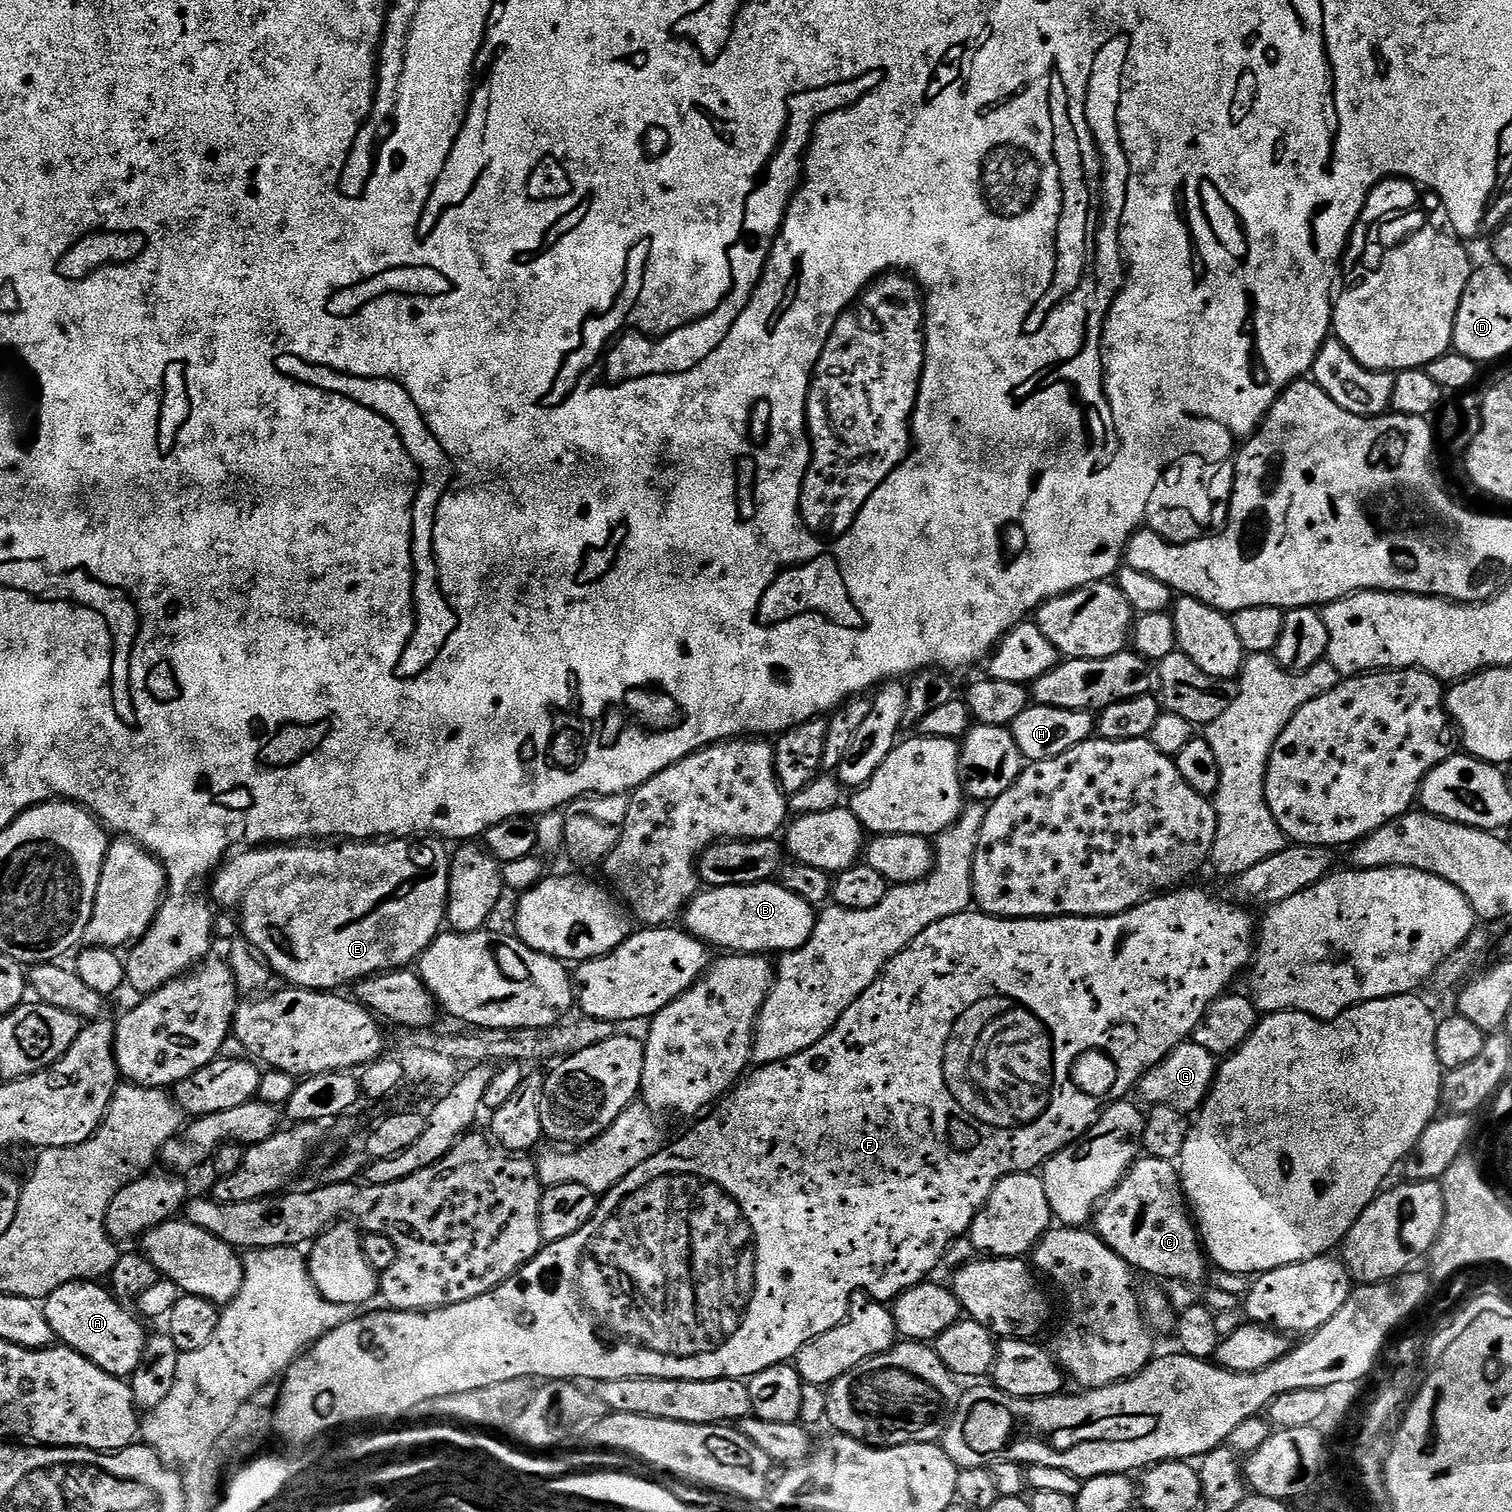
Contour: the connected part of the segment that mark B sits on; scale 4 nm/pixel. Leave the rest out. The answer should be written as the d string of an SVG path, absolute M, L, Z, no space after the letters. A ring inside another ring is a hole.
M778 882L722 886L697 891L682 913L682 928L728 954L783 954L806 946L814 934L817 915L813 905L802 902L798 894L790 894Z

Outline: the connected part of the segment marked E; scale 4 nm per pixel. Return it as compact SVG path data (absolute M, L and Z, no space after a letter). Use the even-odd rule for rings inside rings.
M381 838L367 842L289 842L275 846L252 846L240 851L221 864L211 877L210 888L212 884L213 896L211 899L217 905L220 903L224 907L221 909L224 910L232 910L236 900L240 900L238 928L243 938L259 953L268 968L277 977L280 975L289 985L313 990L336 990L339 989L339 984L352 986L367 976L378 976L381 972L407 969L419 961L421 954L435 942L436 937L445 927L448 911L448 875L452 862L449 845L443 839Z

